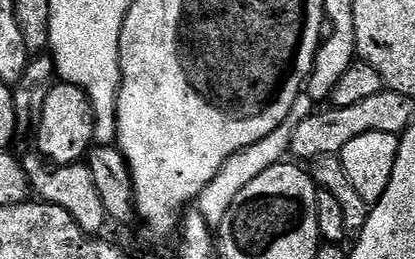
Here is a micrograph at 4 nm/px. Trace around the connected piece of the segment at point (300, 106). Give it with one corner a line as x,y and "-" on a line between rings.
301,92
295,99
295,107
291,107
291,111
287,111
287,119
283,119
283,123
279,123
279,127
275,127
275,131
271,131
271,135
267,135
267,139
259,139
259,143
231,155
231,159
227,159
227,163
223,163
219,175
215,175
215,179
211,179
211,183
207,183
207,187
201,192
199,198
199,211
205,217
210,229
216,231
221,226
223,215
227,215
227,211
231,211
231,203
235,203
239,191
243,191
243,187
247,187
247,183
259,179
259,175
263,175
263,171
282,164
290,156
289,148
295,130
298,129
299,123
303,123
303,119
307,119
314,112
315,103
309,98
308,92

